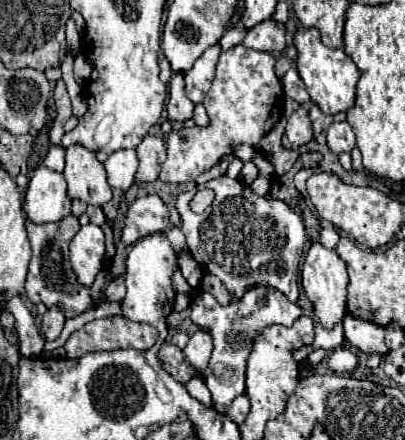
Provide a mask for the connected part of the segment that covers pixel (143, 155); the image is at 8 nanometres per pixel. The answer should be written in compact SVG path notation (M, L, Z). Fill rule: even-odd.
M147 135L137 147L137 155L139 155L139 169L137 169L137 175L135 175L135 183L155 181L159 177L163 161L165 161L165 141L163 141L163 137Z

